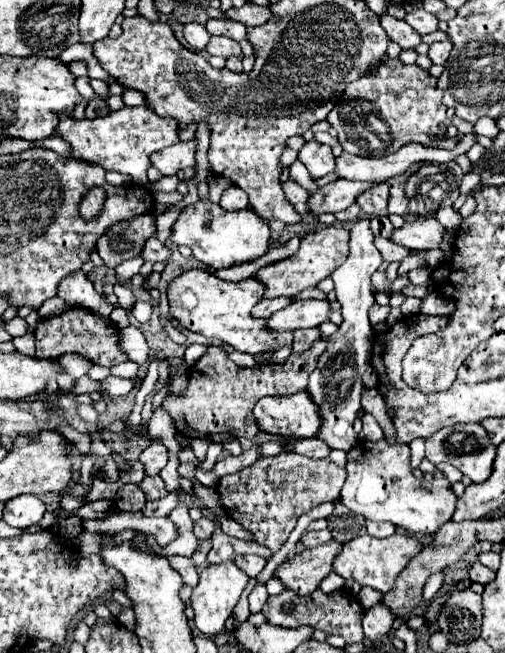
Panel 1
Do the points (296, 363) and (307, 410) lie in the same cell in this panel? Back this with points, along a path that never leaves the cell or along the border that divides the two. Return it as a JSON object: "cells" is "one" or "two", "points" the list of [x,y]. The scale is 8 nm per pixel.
{"cells":"two","points":[[260,430],[253,410],[255,409],[255,404],[261,398],[288,396],[306,391]]}

